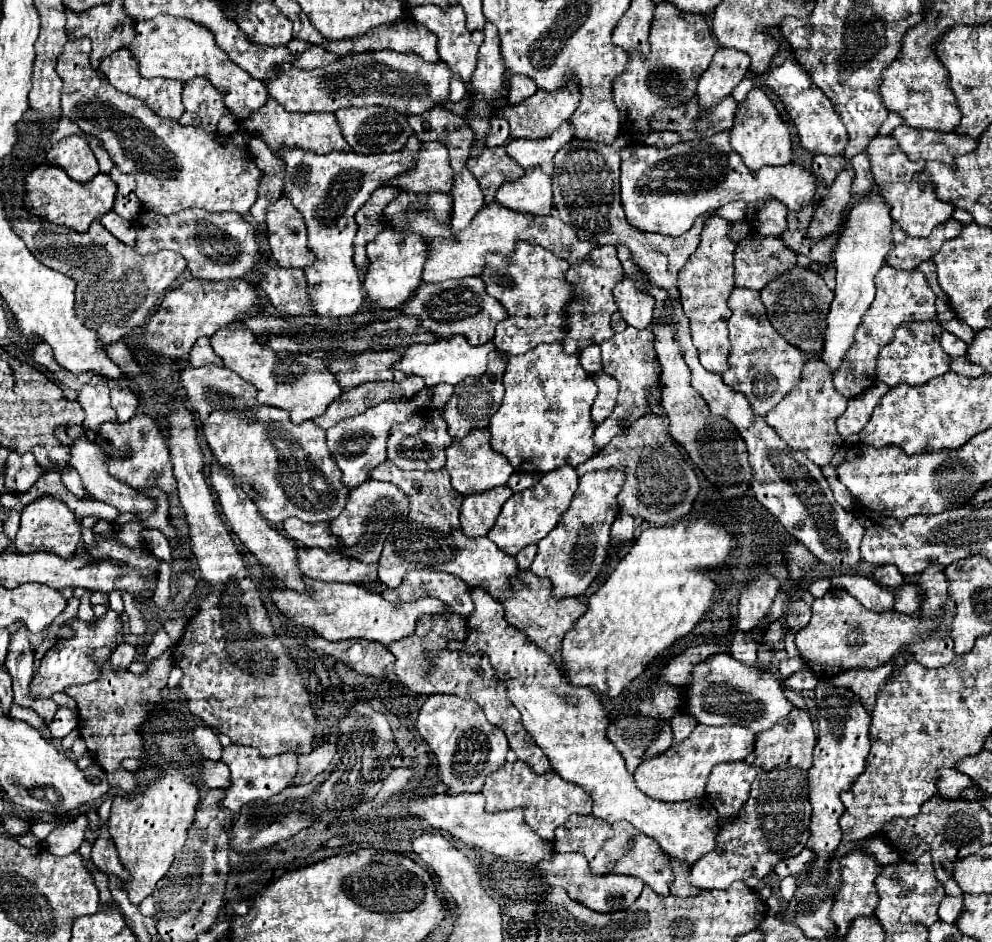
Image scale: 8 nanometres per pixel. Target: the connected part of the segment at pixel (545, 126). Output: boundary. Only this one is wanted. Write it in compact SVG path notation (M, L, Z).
M569 79L567 85L555 89L555 91L543 91L539 89L535 95L527 97L525 101L517 103L517 105L507 105L505 109L497 111L495 115L501 115L509 121L511 125L511 137L519 139L541 139L541 137L547 137L553 133L553 129L557 129L563 121L567 121L571 117L571 113L577 109L579 105L579 99L581 99L581 93L579 93L579 85Z

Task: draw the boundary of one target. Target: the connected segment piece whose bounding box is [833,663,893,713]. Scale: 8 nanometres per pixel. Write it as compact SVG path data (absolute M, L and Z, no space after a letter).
M887 663L887 665L873 669L873 671L853 669L853 671L847 671L847 673L833 677L833 683L837 687L851 689L859 697L859 701L863 703L867 713L871 713L875 707L875 701L877 701L877 693L881 689L881 685L887 681L891 669L893 669L893 663Z

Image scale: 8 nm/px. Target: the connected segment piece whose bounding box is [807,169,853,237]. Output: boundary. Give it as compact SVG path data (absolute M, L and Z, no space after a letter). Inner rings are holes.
M845 169L839 173L835 183L831 185L831 193L821 201L813 215L813 223L809 227L809 237L823 237L827 233L835 233L841 225L841 213L849 205L849 189L851 189L853 173Z

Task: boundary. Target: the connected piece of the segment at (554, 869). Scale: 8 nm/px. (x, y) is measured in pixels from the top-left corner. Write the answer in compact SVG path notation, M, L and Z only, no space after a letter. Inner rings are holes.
M557 853L551 861L541 861L539 869L551 887L561 887L569 893L569 897L573 901L577 901L593 911L603 911L603 913L627 909L639 897L639 893L643 889L643 881L639 881L639 877L615 875L615 873L593 875L587 859L581 857L579 853Z

